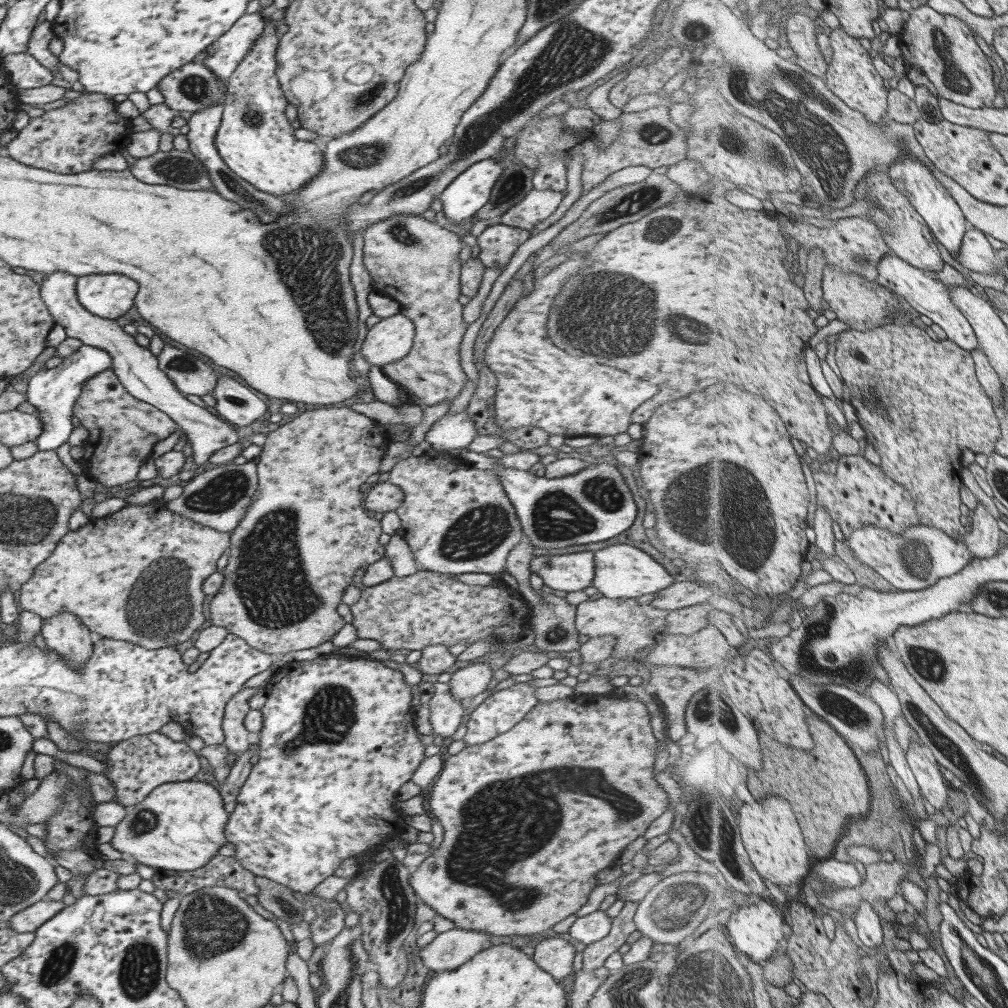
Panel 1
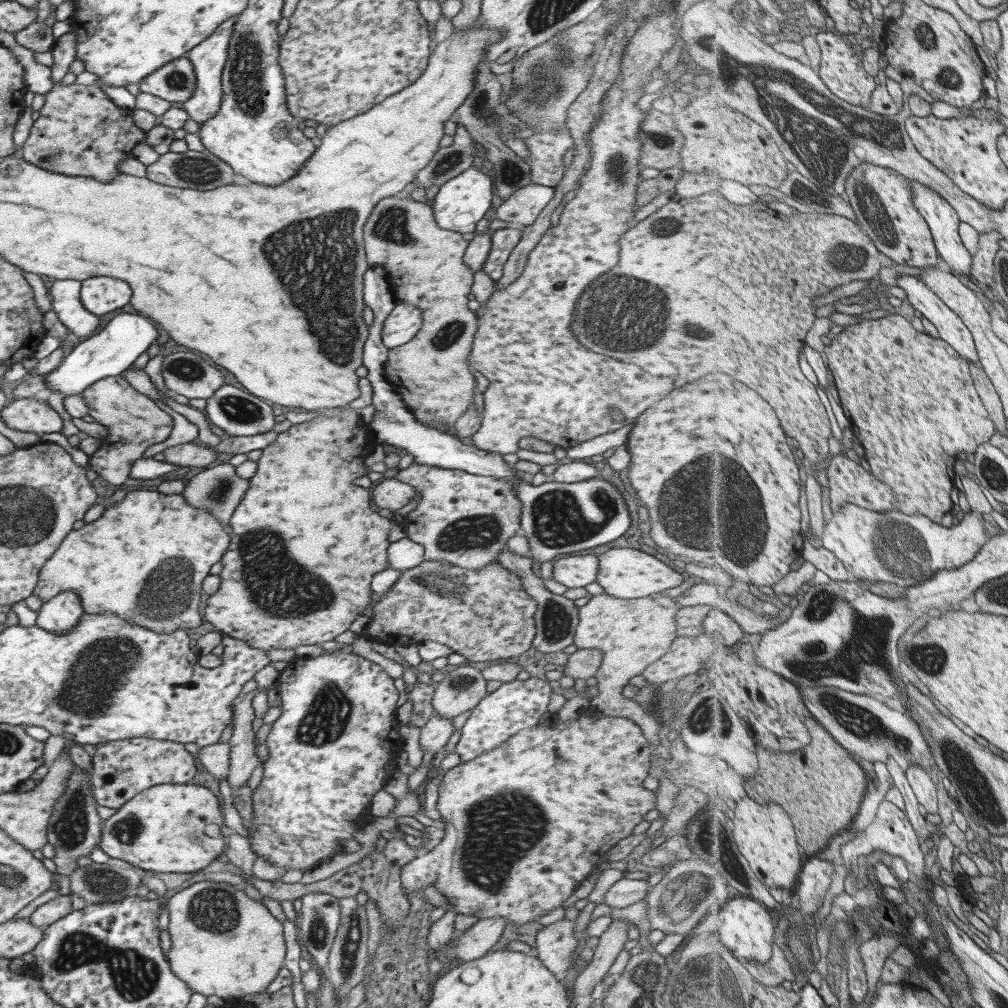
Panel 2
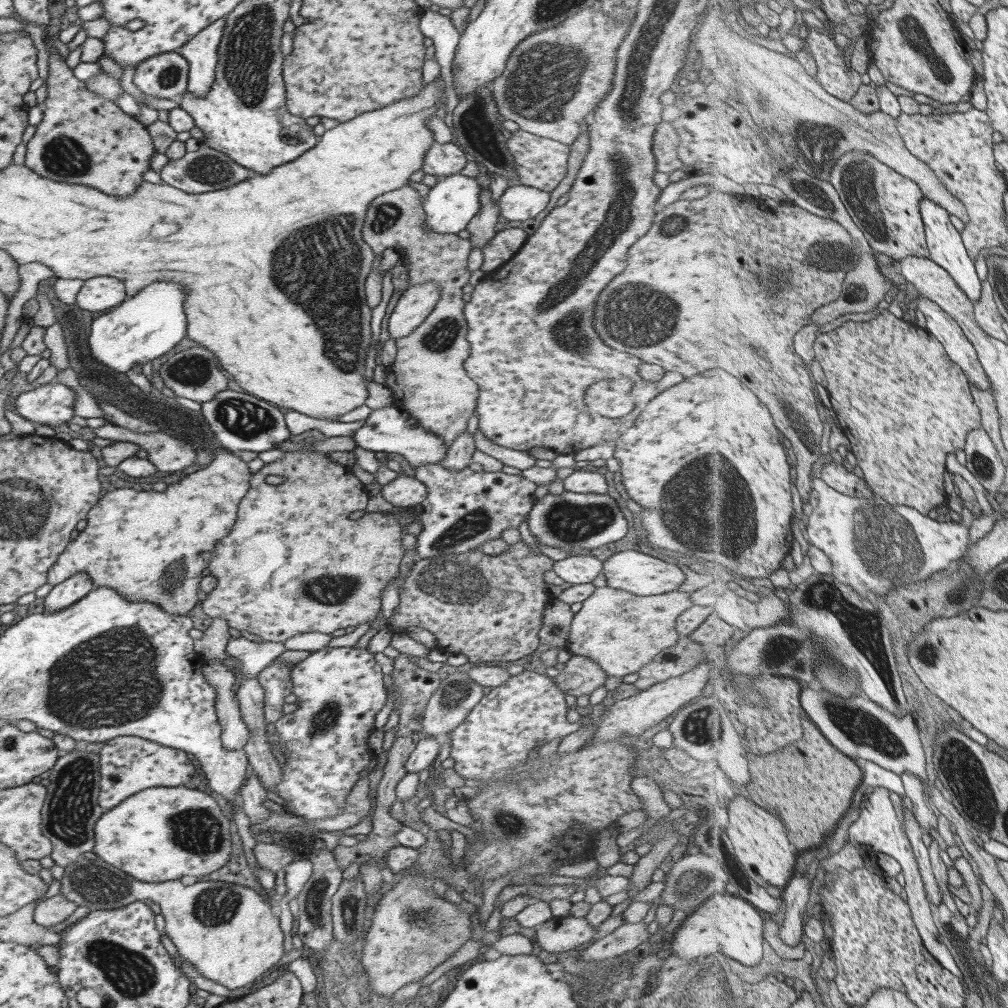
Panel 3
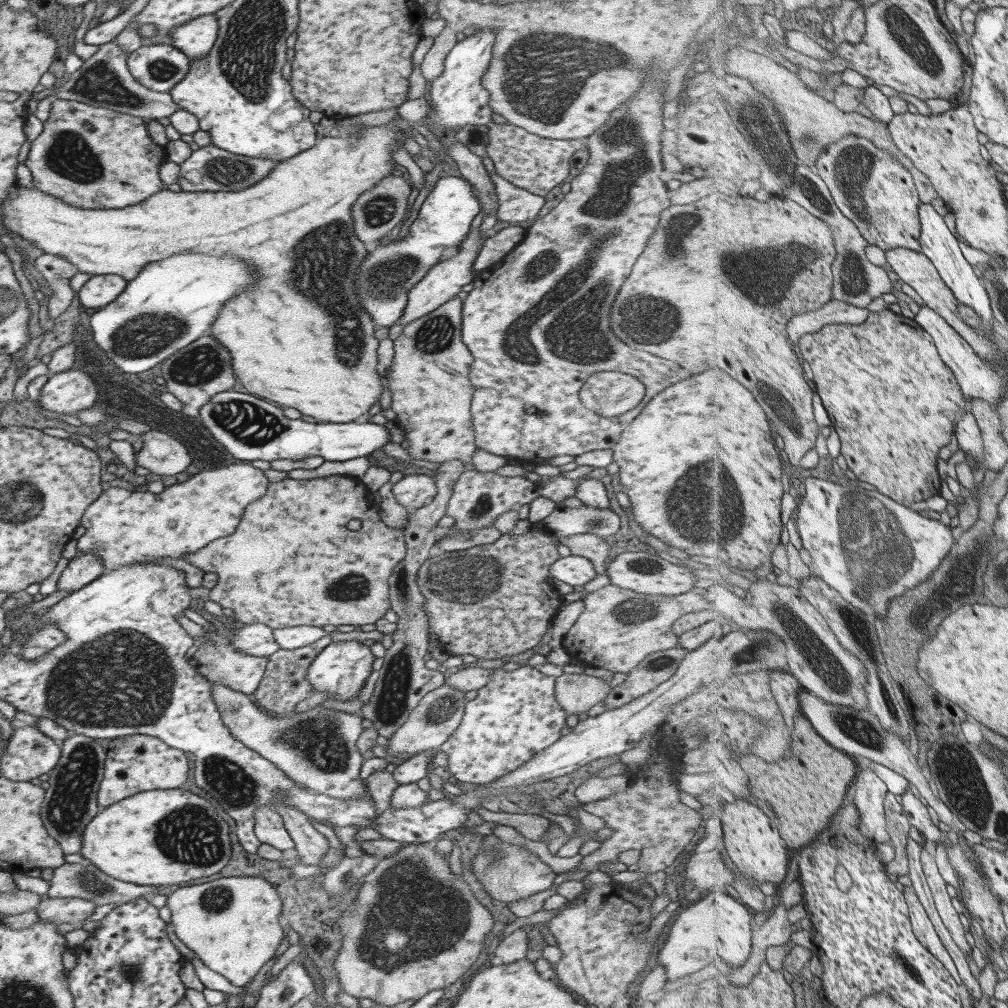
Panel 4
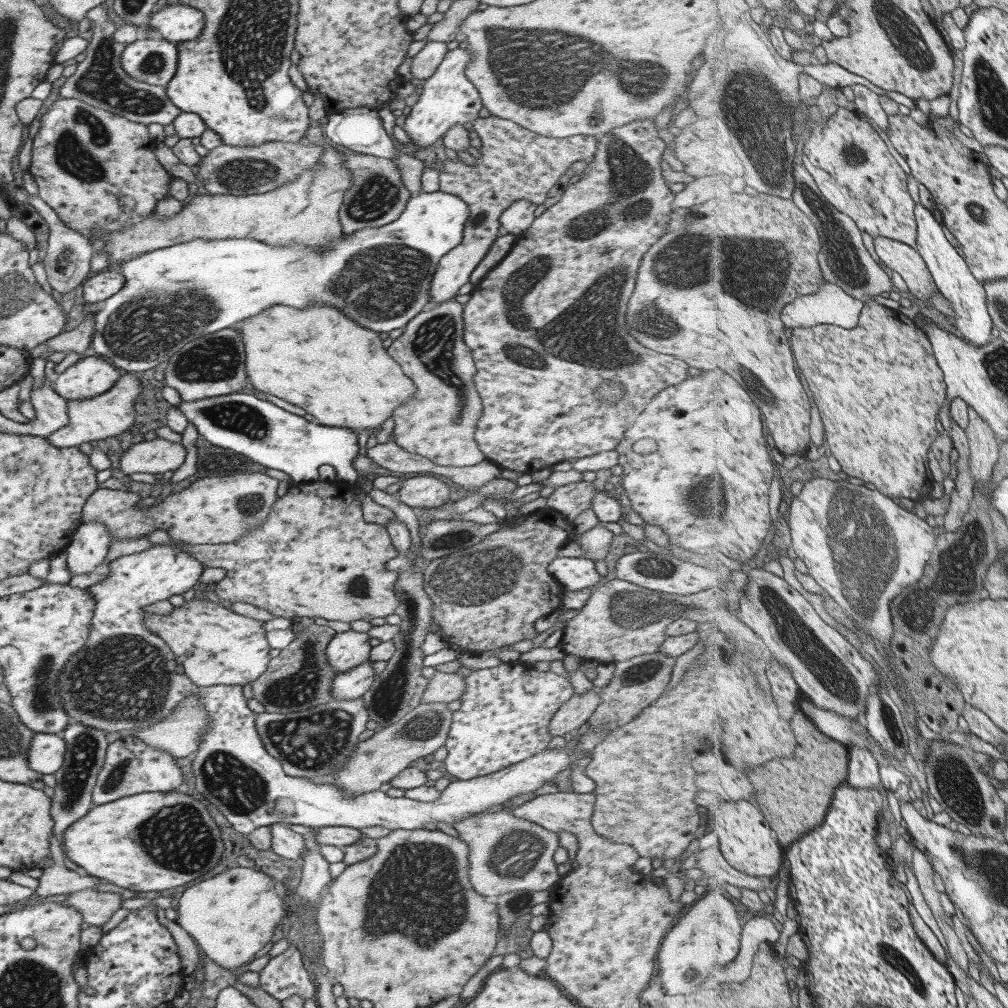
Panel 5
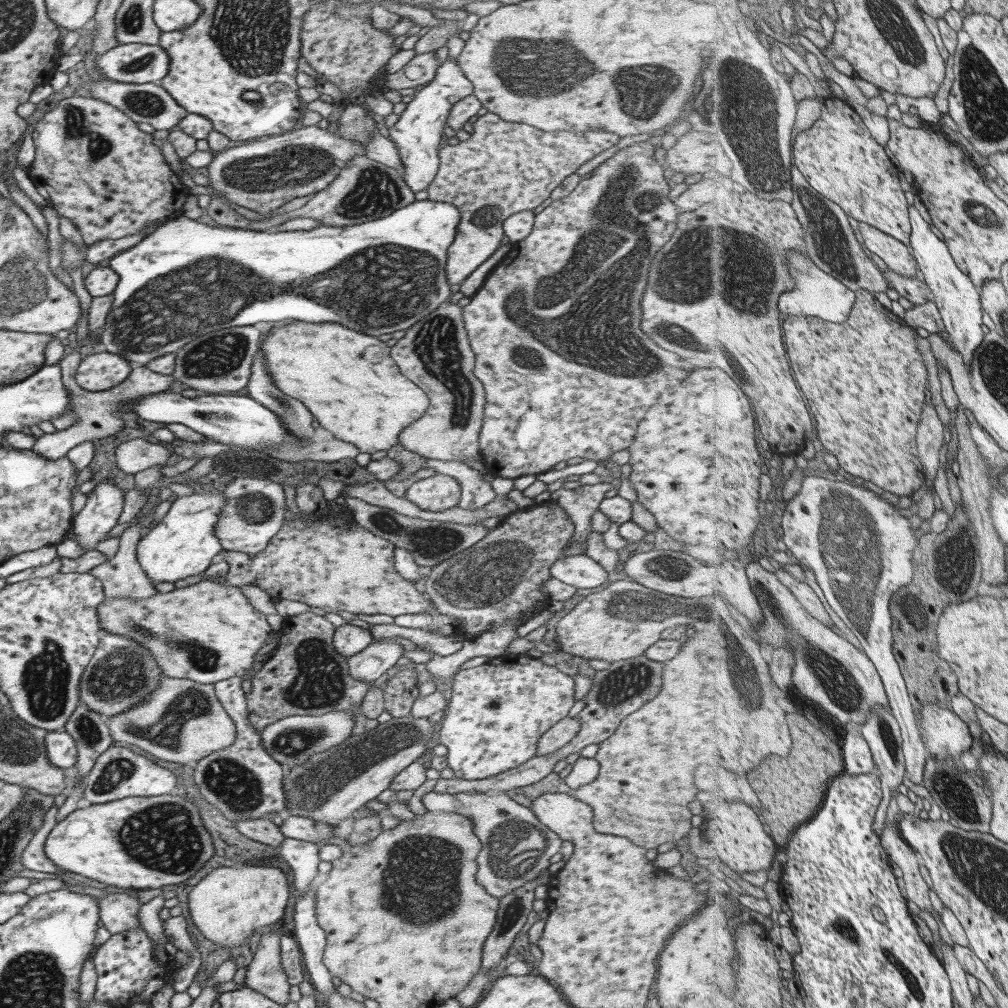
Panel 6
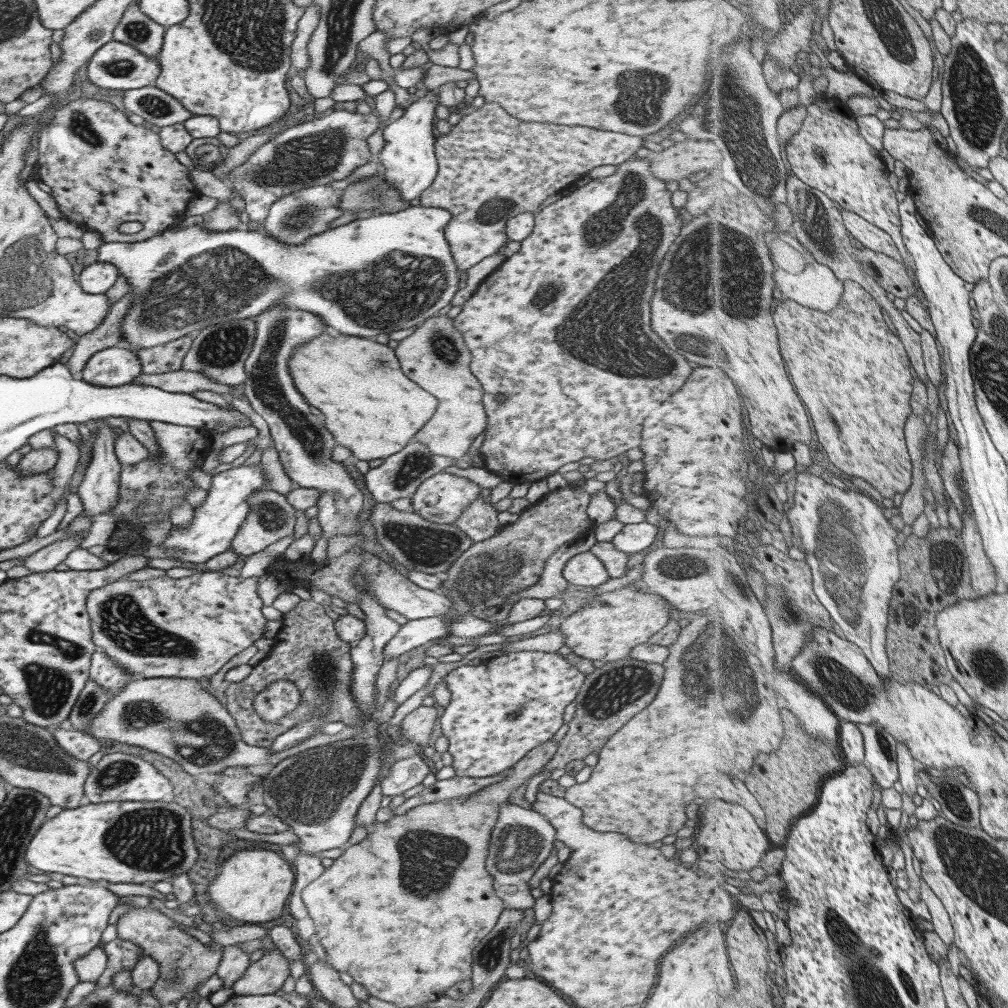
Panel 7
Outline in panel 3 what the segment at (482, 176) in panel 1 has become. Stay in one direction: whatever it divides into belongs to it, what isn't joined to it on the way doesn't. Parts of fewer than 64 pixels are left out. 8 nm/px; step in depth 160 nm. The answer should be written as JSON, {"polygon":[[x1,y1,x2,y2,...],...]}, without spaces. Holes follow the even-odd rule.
{"polygon":[[460,173,437,180,422,201,422,209,426,214,424,229,440,235,456,235,457,232,461,232,481,208,481,189,475,177,463,176]]}

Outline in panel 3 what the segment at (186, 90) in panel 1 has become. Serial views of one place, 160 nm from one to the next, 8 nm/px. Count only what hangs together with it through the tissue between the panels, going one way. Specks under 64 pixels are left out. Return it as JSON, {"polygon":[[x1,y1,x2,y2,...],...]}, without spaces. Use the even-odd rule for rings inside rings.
{"polygon":[[176,51,146,58,135,66,133,84,145,95,179,99,186,92,188,62]]}

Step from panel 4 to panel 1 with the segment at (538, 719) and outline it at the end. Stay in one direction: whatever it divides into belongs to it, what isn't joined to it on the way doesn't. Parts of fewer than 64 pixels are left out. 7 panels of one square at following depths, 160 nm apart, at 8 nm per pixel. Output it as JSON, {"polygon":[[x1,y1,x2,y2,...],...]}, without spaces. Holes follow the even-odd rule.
{"polygon":[[525,682,514,683,514,685,491,693,491,695,483,699,472,710,465,725,466,732,462,738,466,744,465,747,469,748,471,745,486,743,488,740,493,739,494,736,507,732,514,724,517,724,539,702,533,694,534,689,536,688,530,687]]}

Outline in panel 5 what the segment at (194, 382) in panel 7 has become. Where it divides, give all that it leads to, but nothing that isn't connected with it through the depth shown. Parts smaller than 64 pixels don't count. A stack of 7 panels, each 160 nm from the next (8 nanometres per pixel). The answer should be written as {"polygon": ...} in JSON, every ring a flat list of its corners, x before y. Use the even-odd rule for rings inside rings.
{"polygon":[[127,372,119,377,114,385,97,396,91,396,89,399,73,400,66,402,68,423,55,432,48,434,46,439,57,448,78,447,83,442,91,440,101,440,120,434,127,430,133,422,132,404,136,398,139,398,141,385,137,381,137,373]]}

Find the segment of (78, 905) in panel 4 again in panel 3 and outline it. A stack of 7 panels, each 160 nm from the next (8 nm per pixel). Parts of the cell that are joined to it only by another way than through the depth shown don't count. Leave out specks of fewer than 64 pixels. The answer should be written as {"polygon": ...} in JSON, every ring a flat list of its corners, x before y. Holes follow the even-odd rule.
{"polygon":[[53,890,42,902,35,905,32,919,40,929,53,927,59,922,63,922,76,907,74,902,63,898,62,894]]}

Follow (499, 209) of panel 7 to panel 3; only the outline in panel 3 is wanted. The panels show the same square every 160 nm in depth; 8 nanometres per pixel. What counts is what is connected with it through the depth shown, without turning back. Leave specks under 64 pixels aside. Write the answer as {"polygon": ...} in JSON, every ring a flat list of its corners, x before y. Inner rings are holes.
{"polygon":[[517,129,506,134,506,149,512,156,518,183,523,186,538,188,543,192,551,192,566,173,566,160,570,151,567,144,535,136],[427,281,407,288,404,294,399,296,391,316,387,318,389,337,394,341,407,337,431,313,437,300,439,300,437,283]]}

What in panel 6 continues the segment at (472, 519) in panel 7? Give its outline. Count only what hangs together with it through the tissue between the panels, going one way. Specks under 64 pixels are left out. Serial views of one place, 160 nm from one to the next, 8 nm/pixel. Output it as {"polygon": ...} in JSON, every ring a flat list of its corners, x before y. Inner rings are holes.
{"polygon":[[427,459,424,468,431,468,437,474,444,474,454,478,459,483,460,497,457,507,469,512,480,509,494,498,489,481,483,479,483,473,471,469,462,462,455,460]]}

